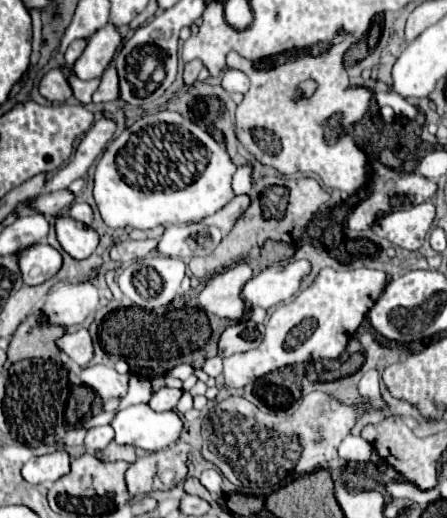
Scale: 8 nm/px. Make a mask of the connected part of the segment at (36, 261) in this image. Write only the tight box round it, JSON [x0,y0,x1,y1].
[17,243,61,285]

